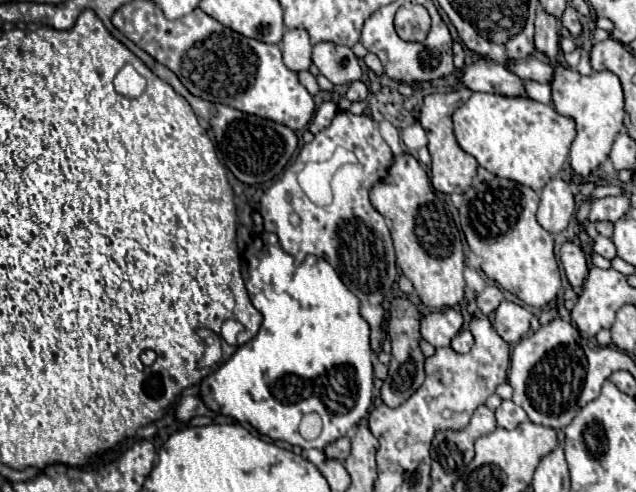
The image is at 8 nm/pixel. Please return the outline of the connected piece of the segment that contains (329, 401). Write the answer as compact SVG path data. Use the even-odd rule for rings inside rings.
M261 232L241 256L241 274L253 306L261 312L263 322L253 340L239 346L235 354L221 364L219 370L203 378L201 392L205 392L205 404L217 414L231 416L241 424L253 426L259 434L273 440L285 440L299 448L319 448L345 436L371 406L373 392L373 366L369 346L369 324L361 320L359 300L345 288L335 270L317 256L305 256L301 264L287 254L277 236ZM317 412L323 420L323 430L315 440L303 440L299 434L299 422L305 414Z

